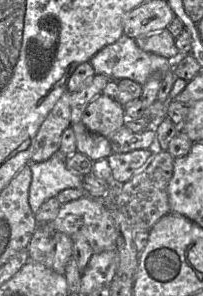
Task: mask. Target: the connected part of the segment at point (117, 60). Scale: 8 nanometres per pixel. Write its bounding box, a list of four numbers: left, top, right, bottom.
[89,34,175,85]

